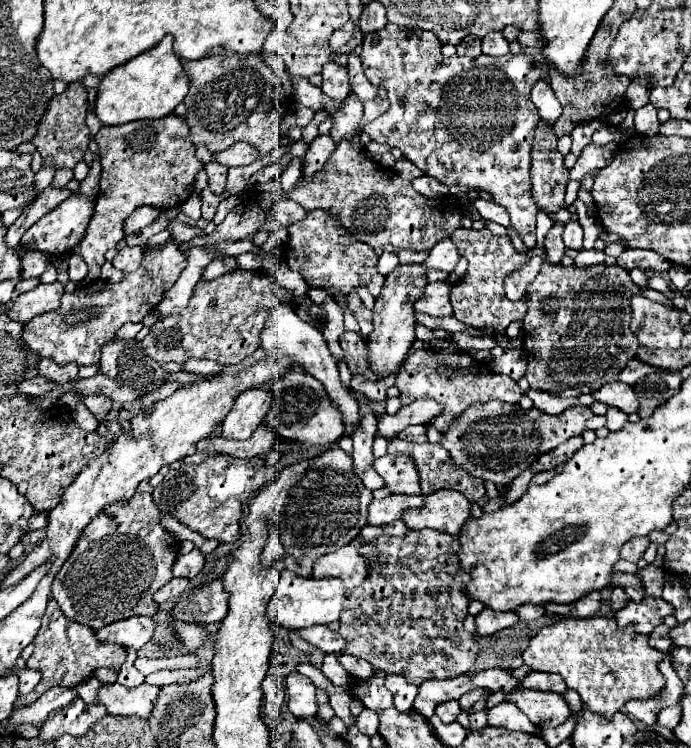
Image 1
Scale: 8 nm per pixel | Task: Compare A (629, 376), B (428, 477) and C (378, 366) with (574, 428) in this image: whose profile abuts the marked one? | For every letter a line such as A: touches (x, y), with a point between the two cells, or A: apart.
A: apart
B: touches (458, 466)
C: apart

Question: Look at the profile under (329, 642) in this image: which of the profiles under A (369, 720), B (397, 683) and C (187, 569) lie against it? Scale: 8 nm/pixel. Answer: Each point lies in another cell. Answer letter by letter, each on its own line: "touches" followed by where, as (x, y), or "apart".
A: apart
B: apart
C: apart

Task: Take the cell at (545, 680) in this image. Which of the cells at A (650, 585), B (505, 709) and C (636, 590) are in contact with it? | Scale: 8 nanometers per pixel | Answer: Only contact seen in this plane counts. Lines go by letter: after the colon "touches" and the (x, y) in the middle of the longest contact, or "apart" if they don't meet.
A: apart
B: apart
C: apart

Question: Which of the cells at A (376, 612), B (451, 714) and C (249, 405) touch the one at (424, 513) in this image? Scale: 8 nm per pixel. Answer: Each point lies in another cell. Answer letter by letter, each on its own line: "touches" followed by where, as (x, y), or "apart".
A: touches (435, 529)
B: apart
C: apart

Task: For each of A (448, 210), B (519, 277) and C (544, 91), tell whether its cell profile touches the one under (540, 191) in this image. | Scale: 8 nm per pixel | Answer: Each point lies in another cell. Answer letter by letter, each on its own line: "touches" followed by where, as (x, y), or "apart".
A: apart
B: apart
C: touches (546, 122)

